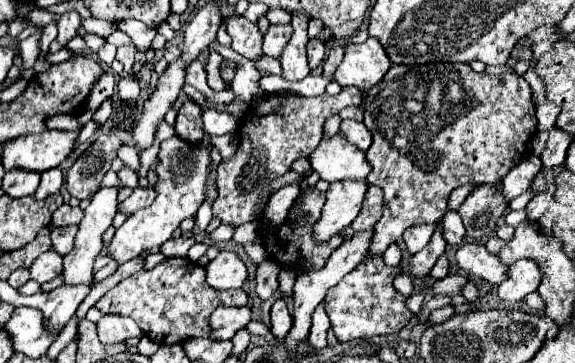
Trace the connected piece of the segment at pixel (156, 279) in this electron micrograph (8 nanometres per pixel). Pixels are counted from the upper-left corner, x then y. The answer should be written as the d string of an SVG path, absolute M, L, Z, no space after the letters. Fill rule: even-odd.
M164 258L152 270L140 270L130 278L124 278L120 284L116 284L96 302L96 308L102 314L130 316L132 320L136 320L142 332L158 344L180 344L180 342L186 342L188 338L202 338L208 332L208 314L212 314L218 306L246 306L246 302L248 302L248 296L244 290L210 288L206 282L206 270L200 264L188 258Z

